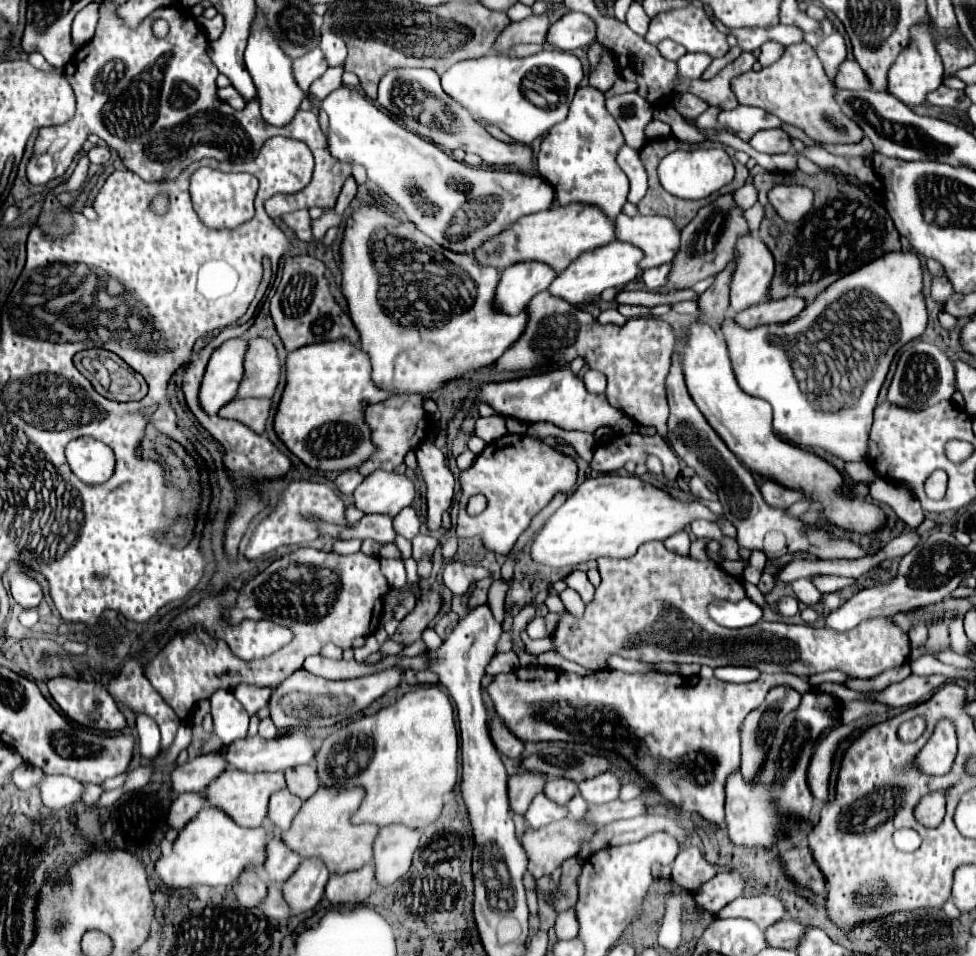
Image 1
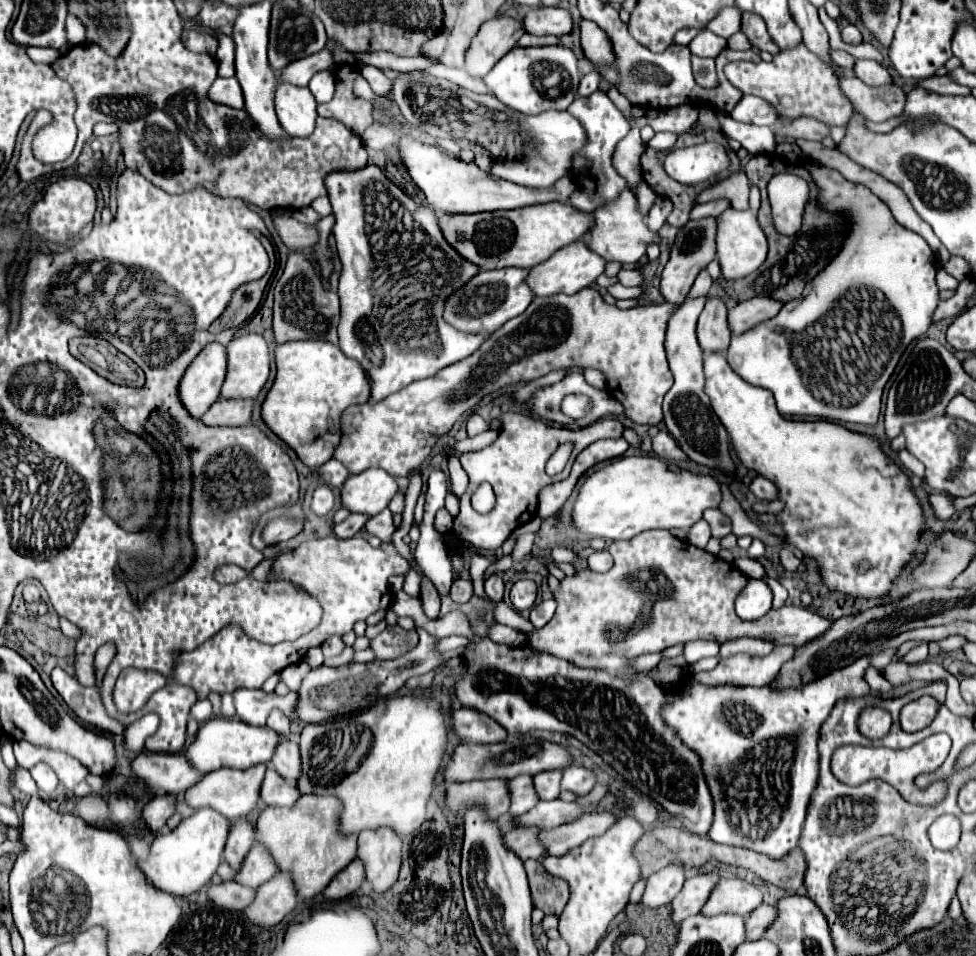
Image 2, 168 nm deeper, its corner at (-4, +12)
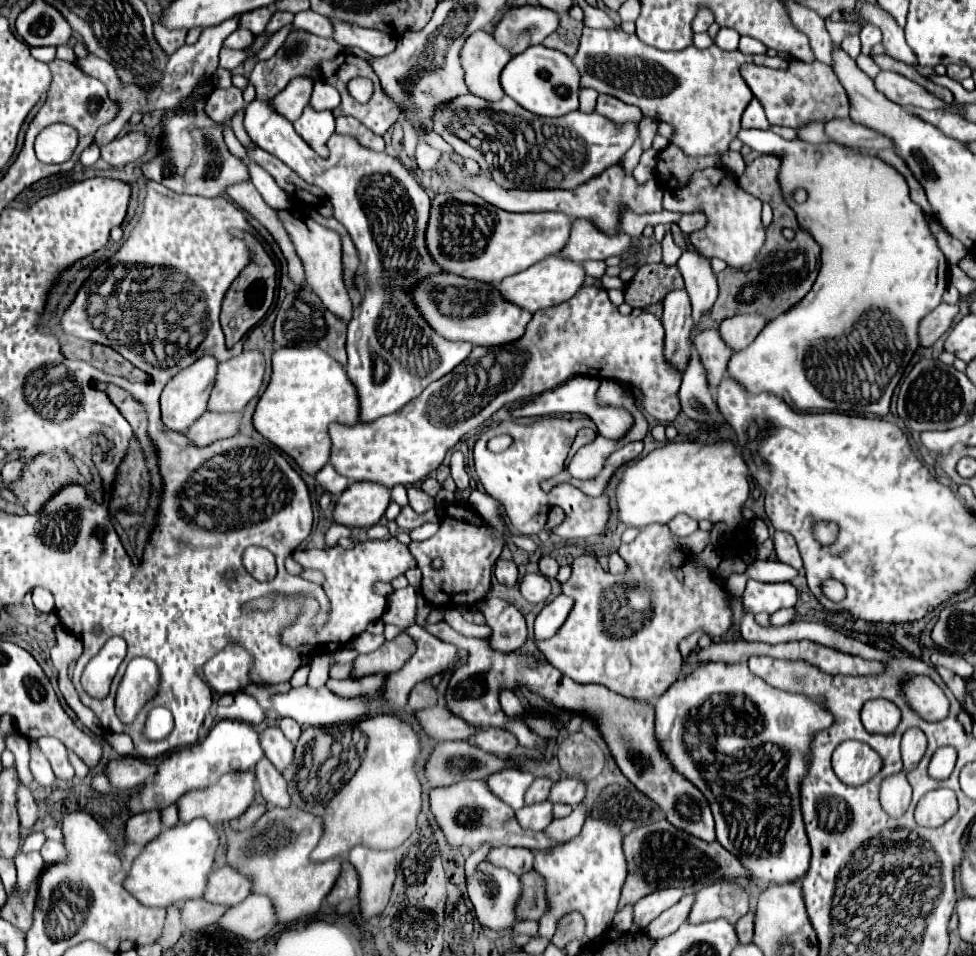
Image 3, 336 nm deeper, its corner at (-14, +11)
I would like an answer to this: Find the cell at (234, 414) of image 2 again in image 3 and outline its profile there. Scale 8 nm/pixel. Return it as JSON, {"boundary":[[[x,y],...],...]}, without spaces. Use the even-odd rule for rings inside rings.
{"boundary":[[[208,411],[188,429],[186,435],[198,447],[206,447],[208,443],[214,443],[216,439],[234,437],[240,429],[240,421],[242,421],[242,411],[236,411],[236,413],[210,413]]]}

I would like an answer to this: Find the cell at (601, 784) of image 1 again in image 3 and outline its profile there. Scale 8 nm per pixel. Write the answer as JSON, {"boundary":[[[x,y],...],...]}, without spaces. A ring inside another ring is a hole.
{"boundary":[[[568,777],[568,779],[560,779],[556,787],[552,787],[552,795],[548,797],[548,801],[578,805],[582,803],[584,797],[586,797],[586,783],[582,779]]]}

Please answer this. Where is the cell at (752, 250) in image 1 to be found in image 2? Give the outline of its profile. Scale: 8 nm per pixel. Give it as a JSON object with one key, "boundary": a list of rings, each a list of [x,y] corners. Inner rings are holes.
{"boundary":[[[728,208],[718,216],[718,234],[716,234],[716,258],[722,268],[722,276],[726,280],[738,280],[754,272],[768,254],[768,244],[762,228],[758,226],[756,214],[752,210],[734,210]]]}

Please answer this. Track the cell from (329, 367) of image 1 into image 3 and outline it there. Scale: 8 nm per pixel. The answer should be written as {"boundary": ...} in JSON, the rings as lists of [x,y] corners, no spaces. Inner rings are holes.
{"boundary":[[[280,347],[272,355],[272,377],[260,397],[254,413],[254,427],[276,447],[288,453],[308,475],[316,475],[330,461],[332,441],[328,437],[330,423],[348,423],[354,425],[360,421],[360,399],[354,383],[350,381],[344,365],[340,365],[324,349],[312,347]]]}

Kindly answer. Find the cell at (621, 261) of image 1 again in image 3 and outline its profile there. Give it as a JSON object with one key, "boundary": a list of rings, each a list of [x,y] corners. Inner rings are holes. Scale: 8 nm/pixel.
{"boundary":[[[550,255],[548,259],[542,259],[540,263],[528,267],[526,271],[520,271],[500,281],[498,287],[504,291],[504,295],[508,295],[508,299],[512,299],[514,303],[520,303],[520,307],[534,313],[540,307],[552,307],[574,297],[576,291],[584,285],[584,277],[586,277],[586,271],[580,263],[566,259],[562,255]]]}

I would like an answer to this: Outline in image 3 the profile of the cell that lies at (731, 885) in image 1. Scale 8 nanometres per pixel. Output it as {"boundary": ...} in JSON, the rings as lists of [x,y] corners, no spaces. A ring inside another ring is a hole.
{"boundary":[[[696,893],[684,895],[684,899],[680,899],[680,903],[676,903],[674,907],[670,907],[668,911],[664,911],[660,917],[656,917],[652,921],[652,925],[648,925],[644,931],[650,937],[654,937],[654,939],[660,939],[660,937],[666,937],[666,935],[674,933],[682,923],[688,921],[688,915],[692,911],[694,899],[696,899]]]}

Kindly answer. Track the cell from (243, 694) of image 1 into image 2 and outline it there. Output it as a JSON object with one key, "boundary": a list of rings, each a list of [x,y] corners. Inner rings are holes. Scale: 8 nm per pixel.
{"boundary":[[[308,662],[294,664],[294,666],[288,666],[288,668],[282,672],[282,680],[288,684],[290,690],[298,690],[298,686],[302,684],[302,678],[304,678],[308,672],[310,672]]]}

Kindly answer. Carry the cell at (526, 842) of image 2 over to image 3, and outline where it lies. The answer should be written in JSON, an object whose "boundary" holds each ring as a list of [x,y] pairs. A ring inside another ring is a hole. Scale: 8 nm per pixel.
{"boundary":[[[496,847],[486,857],[492,865],[506,867],[516,875],[524,875],[534,867],[534,853],[526,847]]]}

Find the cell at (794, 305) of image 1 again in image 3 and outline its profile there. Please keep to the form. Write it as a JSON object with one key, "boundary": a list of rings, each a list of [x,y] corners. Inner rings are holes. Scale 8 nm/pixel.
{"boundary":[[[760,313],[736,315],[720,323],[720,335],[724,335],[726,343],[734,351],[740,351],[756,339],[756,335],[762,331],[762,327],[766,327],[766,323],[768,323],[766,317]]]}

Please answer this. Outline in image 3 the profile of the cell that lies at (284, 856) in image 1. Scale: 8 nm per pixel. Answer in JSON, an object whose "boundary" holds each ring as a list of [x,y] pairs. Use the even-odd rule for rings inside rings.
{"boundary":[[[224,865],[210,875],[204,899],[218,905],[238,905],[250,893],[252,893],[252,879],[242,875],[236,867]]]}

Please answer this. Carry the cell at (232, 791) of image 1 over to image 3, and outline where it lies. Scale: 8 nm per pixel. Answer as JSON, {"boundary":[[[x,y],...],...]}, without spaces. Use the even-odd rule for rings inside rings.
{"boundary":[[[242,771],[242,773],[226,773],[222,775],[212,787],[206,789],[196,789],[188,791],[188,795],[182,795],[178,799],[178,813],[180,813],[180,823],[190,823],[196,817],[208,819],[212,825],[218,825],[222,821],[232,821],[240,817],[252,803],[254,803],[254,771]]]}

